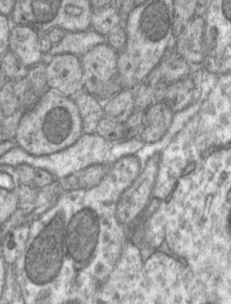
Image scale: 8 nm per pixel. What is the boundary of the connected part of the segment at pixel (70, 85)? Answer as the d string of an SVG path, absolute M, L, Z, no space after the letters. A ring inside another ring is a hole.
M73 54L52 55L49 63L46 64L45 78L48 89L53 89L67 97L86 91L80 57Z

